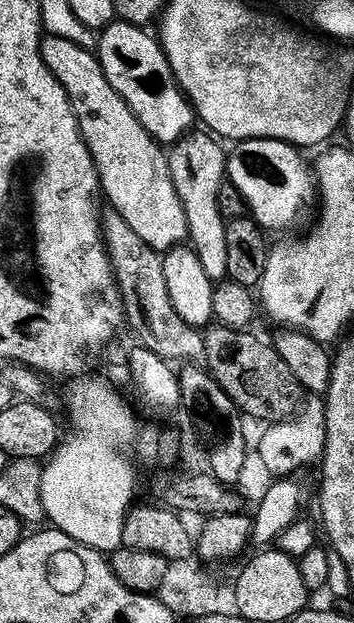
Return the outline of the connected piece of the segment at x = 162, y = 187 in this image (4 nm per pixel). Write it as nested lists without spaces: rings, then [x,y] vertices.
[[[48,34],[40,39],[39,48],[41,61],[45,61],[49,73],[61,81],[69,97],[79,132],[99,174],[102,198],[111,202],[108,203],[110,210],[121,216],[125,225],[153,250],[162,253],[180,246],[189,235],[187,221],[181,197],[177,197],[167,168],[164,148],[143,128],[141,121],[137,121],[121,93],[109,85],[96,52],[65,37]]]

